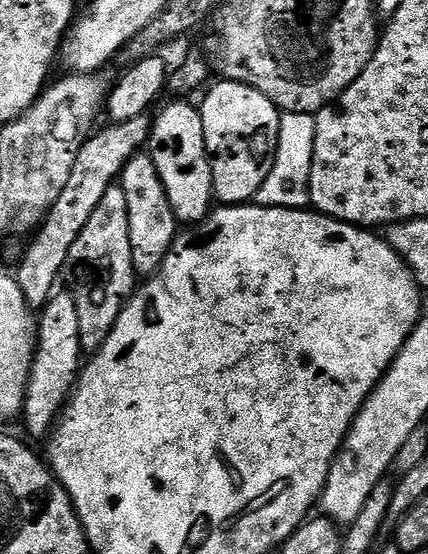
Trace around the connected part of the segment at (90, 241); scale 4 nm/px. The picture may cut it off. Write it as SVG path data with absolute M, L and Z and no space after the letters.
M118 185L110 187L108 193L104 193L100 205L96 205L96 213L88 217L88 225L84 225L76 245L72 245L70 250L75 262L86 259L84 262L87 264L96 264L98 271L102 271L102 287L106 287L106 299L102 299L106 307L90 307L90 311L78 311L82 321L82 346L90 353L102 346L114 327L117 320L114 311L121 311L118 307L118 295L122 295L126 287L136 287L136 256L130 236L130 204L123 202L125 195L119 194Z

